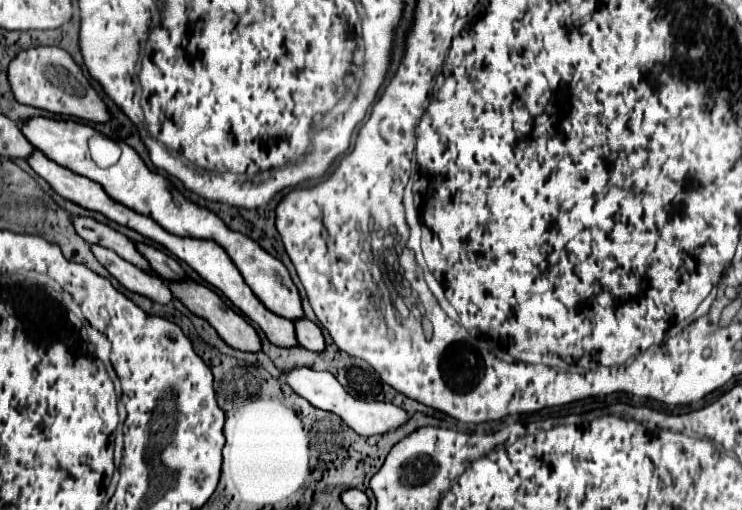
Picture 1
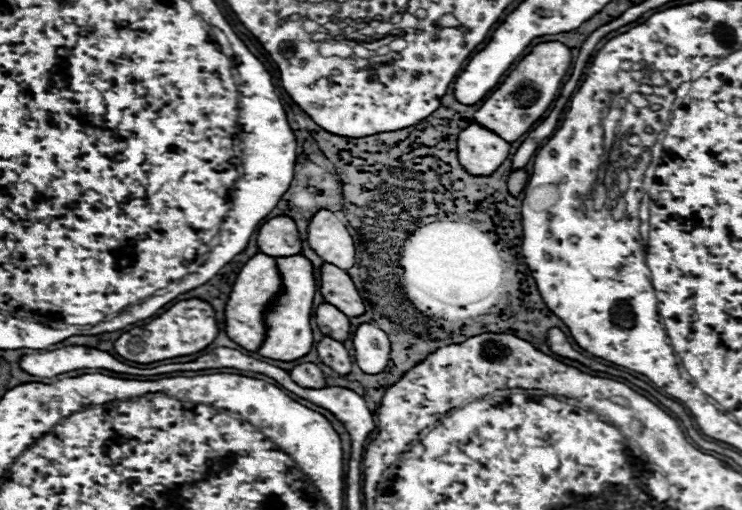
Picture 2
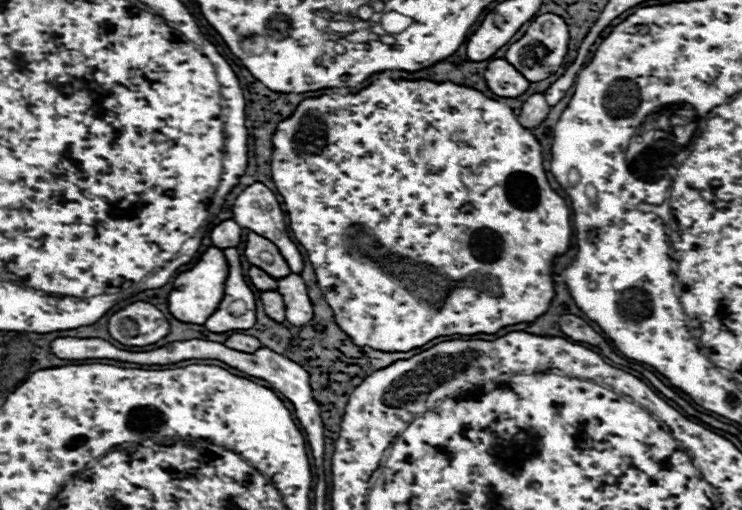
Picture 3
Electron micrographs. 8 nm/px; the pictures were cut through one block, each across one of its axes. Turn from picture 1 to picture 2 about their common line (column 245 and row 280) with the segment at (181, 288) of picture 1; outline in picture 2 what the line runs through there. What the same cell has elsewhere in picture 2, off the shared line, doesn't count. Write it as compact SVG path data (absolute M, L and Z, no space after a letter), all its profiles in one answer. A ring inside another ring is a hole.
M324 262L320 268L320 294L326 302L342 310L348 318L364 312L364 302L350 276L334 264Z

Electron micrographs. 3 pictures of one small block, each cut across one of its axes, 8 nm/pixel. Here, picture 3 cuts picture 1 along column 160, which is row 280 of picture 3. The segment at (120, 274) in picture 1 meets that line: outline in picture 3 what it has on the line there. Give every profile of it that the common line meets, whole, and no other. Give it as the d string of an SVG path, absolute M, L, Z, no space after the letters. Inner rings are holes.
M290 274L278 282L278 292L286 302L286 322L292 326L304 326L314 318L314 308L308 296L308 288L300 274Z

